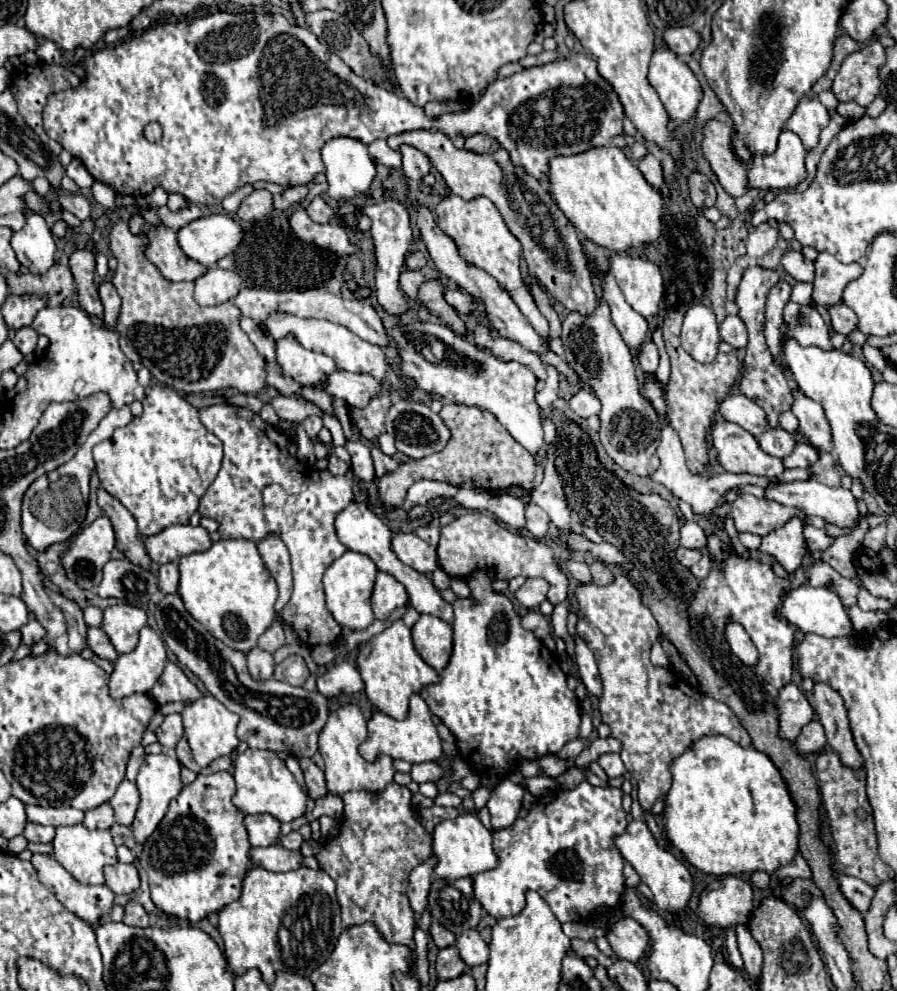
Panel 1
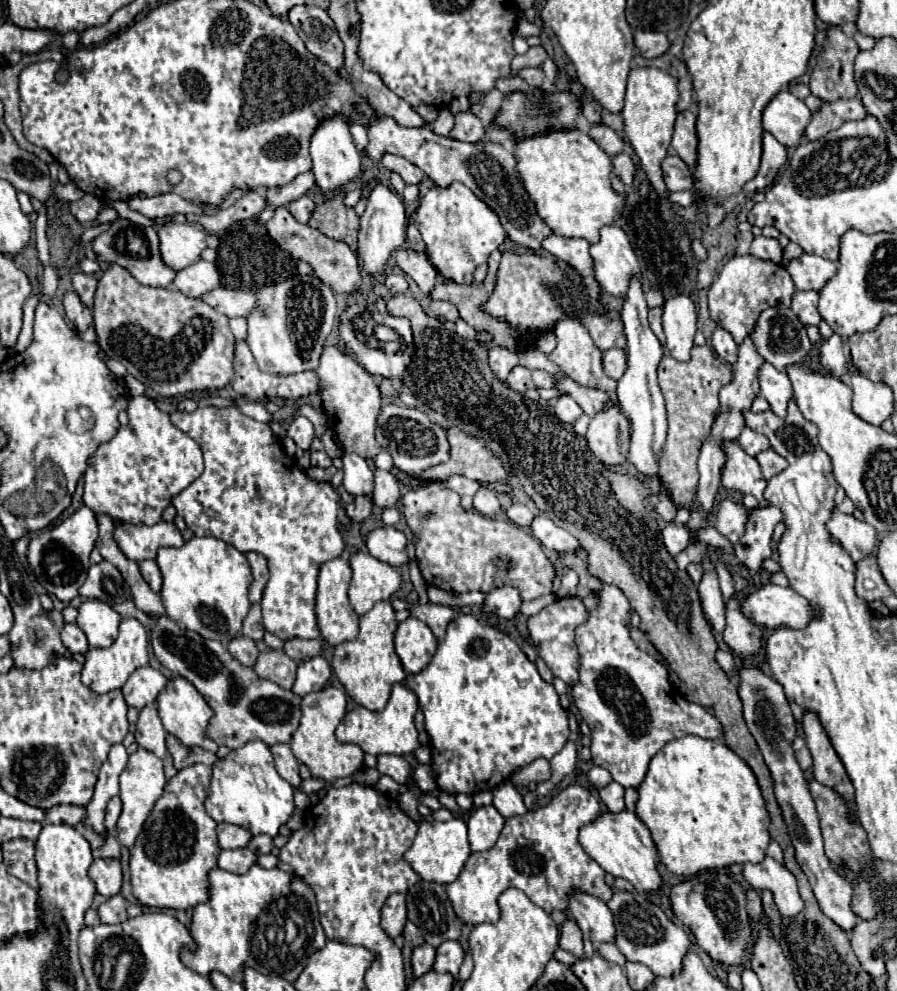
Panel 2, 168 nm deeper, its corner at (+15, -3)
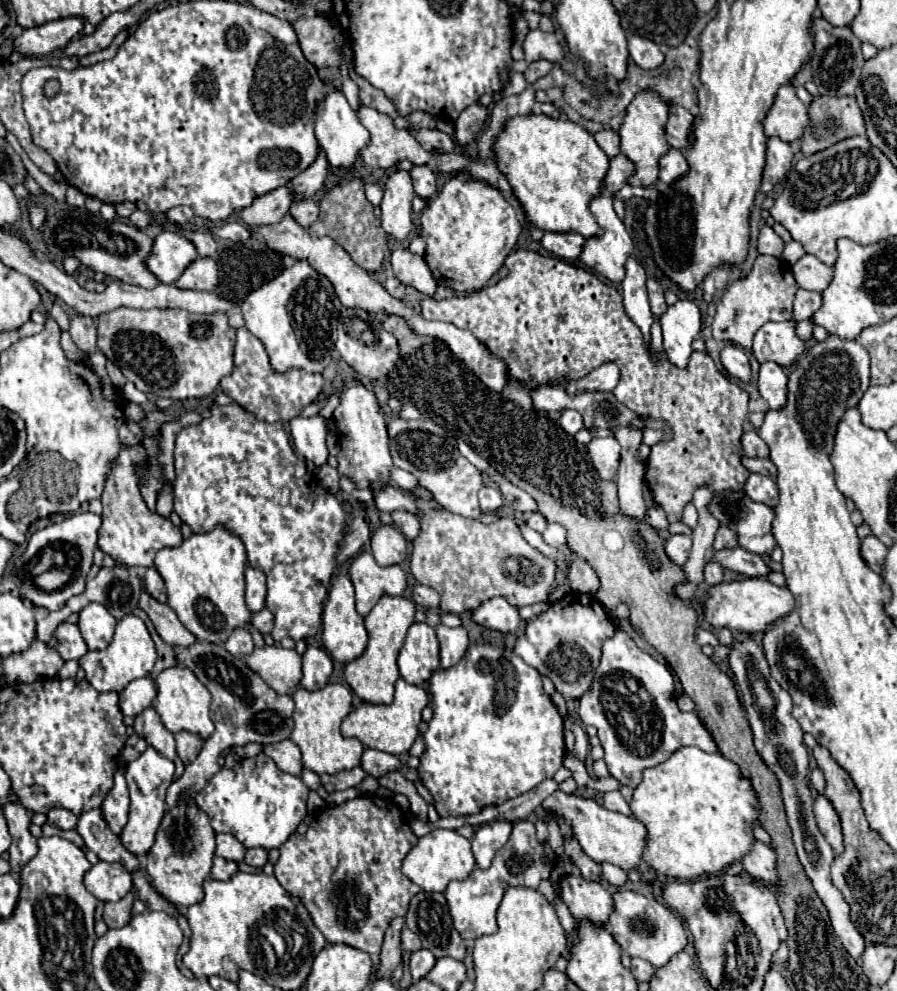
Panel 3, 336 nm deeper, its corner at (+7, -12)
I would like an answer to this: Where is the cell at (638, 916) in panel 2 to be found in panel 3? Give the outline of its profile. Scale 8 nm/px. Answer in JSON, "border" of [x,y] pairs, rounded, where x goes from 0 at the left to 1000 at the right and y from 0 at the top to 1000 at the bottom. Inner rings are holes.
{"border":[[[689,898],[685,902],[685,920],[680,924],[678,936],[685,949],[691,953],[693,961],[705,967],[716,967],[729,977],[738,977],[740,973],[745,973],[745,969],[754,965],[754,961],[760,961],[767,953],[763,934],[747,920],[747,916],[731,908],[722,908],[720,904],[709,902],[705,898]]]}

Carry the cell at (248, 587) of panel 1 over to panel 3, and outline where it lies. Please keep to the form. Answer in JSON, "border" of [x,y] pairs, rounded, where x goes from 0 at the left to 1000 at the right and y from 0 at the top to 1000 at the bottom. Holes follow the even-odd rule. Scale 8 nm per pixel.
{"border":[[[245,531],[230,539],[214,539],[198,553],[181,553],[172,565],[183,583],[190,614],[223,648],[236,650],[250,650],[263,634],[274,634],[281,624],[272,609],[274,569],[272,549]]]}

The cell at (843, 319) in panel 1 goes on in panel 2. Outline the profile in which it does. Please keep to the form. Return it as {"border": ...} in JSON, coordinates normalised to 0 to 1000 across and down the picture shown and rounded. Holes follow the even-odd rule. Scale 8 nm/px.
{"border":[[[885,294],[881,312],[896,328],[912,328],[914,316],[910,314],[910,306],[912,306],[912,294]]]}

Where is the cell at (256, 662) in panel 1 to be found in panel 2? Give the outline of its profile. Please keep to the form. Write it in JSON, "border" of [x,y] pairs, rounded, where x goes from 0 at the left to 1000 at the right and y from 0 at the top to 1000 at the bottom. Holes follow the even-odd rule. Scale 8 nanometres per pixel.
{"border":[[[265,641],[261,643],[256,649],[254,649],[254,657],[268,667],[272,669],[274,673],[281,673],[285,669],[285,661],[288,661],[288,655],[285,655],[285,649],[272,641]]]}

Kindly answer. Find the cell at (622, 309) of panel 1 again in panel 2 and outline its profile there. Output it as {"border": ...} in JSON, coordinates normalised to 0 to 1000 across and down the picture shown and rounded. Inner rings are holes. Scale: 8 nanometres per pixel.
{"border":[[[611,237],[604,243],[604,249],[615,255],[622,263],[635,267],[647,280],[649,280],[649,290],[651,296],[662,304],[669,300],[669,288],[664,286],[660,277],[660,261],[656,257],[658,245],[653,241],[642,241],[642,239],[624,239],[624,237]]]}

